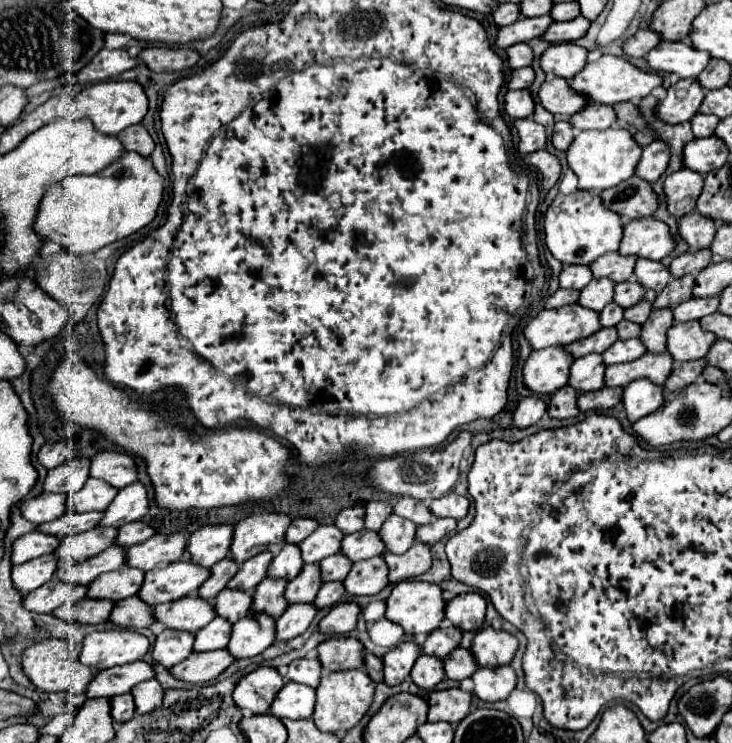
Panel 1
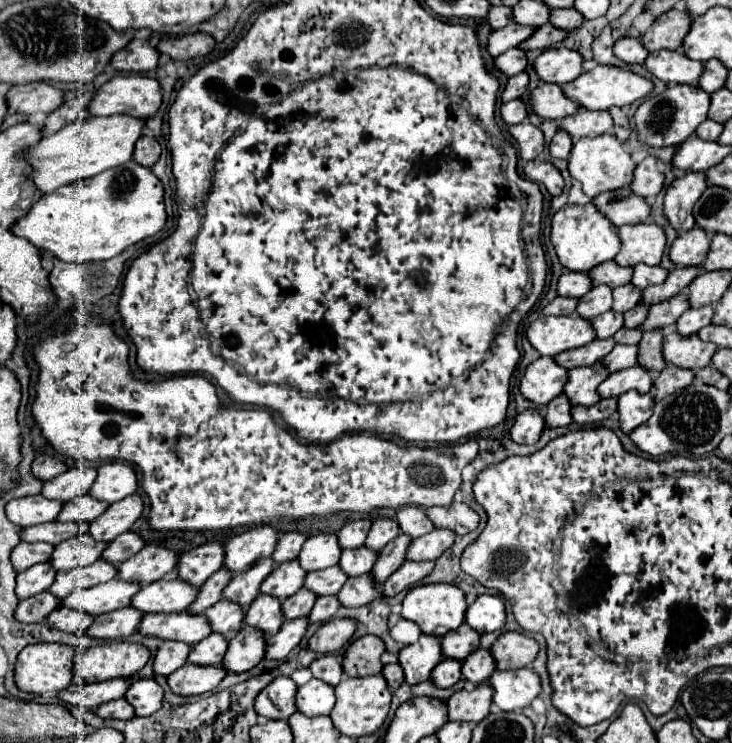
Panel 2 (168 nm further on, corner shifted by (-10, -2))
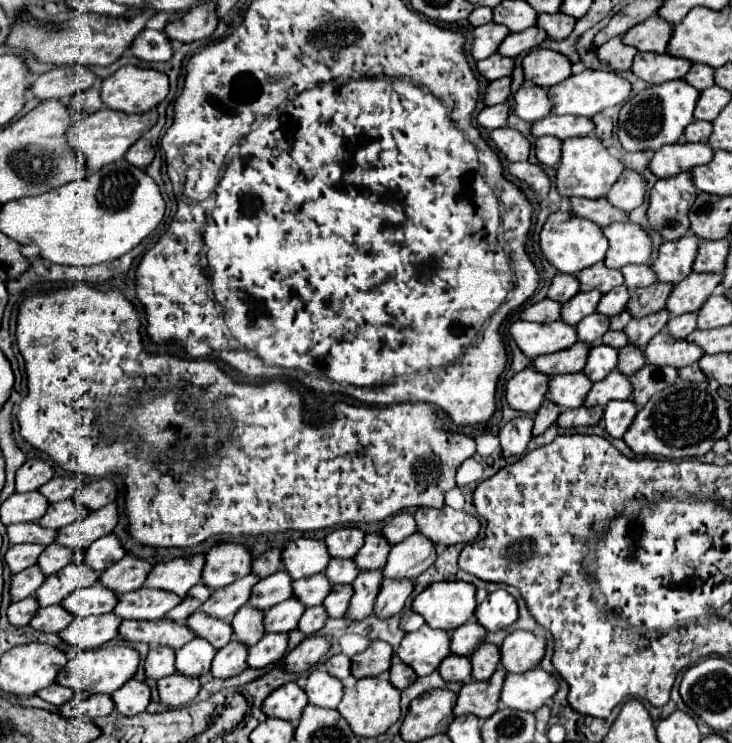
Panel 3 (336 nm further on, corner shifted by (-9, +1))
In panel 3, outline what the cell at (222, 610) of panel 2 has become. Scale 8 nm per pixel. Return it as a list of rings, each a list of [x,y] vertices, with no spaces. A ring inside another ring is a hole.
[[[202,610],[194,612],[188,620],[186,626],[198,636],[208,640],[216,650],[224,648],[230,640],[232,640],[232,632],[230,632],[230,624],[224,620],[214,620],[210,616],[206,616]]]

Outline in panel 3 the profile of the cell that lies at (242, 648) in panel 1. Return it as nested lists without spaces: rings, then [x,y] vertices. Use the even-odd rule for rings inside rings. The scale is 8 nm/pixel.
[[[232,640],[226,648],[218,650],[212,662],[212,676],[214,678],[232,678],[246,670],[246,652],[248,648],[244,644],[238,644]]]

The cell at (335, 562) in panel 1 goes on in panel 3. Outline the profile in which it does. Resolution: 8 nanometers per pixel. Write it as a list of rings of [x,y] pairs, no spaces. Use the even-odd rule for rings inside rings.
[[[320,572],[306,580],[296,580],[292,584],[292,590],[294,590],[294,598],[300,600],[306,608],[310,608],[310,606],[322,604],[322,600],[326,598],[326,592],[330,592],[330,582]]]

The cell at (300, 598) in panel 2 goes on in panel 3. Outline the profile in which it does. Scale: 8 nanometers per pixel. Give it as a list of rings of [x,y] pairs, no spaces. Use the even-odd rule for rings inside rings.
[[[286,600],[284,604],[278,604],[264,612],[264,630],[266,634],[286,634],[298,628],[298,620],[304,614],[306,608],[298,604],[298,600]]]

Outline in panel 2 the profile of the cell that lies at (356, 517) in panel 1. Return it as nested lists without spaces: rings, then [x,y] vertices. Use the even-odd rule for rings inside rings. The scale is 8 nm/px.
[[[357,519],[357,521],[349,521],[339,533],[339,543],[343,549],[357,549],[365,543],[367,533],[369,533],[371,521],[369,519]]]

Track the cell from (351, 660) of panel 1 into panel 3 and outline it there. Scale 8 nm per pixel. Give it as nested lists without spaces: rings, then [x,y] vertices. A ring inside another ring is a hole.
[[[382,640],[372,642],[368,650],[352,656],[352,676],[356,680],[380,676],[382,672],[388,672],[390,666],[392,666],[392,646]]]

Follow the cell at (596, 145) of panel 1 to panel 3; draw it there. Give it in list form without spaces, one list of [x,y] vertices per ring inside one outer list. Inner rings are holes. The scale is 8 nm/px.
[[[596,136],[584,138],[568,138],[562,142],[562,158],[560,168],[556,170],[556,190],[560,196],[582,196],[582,198],[602,198],[612,188],[612,184],[620,178],[624,164],[614,158]]]

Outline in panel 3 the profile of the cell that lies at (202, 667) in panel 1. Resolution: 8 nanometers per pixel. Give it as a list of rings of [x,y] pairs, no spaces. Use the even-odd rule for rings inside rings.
[[[168,676],[158,680],[160,704],[168,708],[180,708],[194,700],[200,690],[200,680],[186,680],[186,676]]]

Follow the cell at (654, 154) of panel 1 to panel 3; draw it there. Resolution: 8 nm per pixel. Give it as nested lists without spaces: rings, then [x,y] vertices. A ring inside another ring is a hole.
[[[624,170],[622,176],[616,180],[616,184],[610,188],[610,192],[606,194],[606,200],[622,210],[622,212],[630,212],[634,208],[638,208],[644,200],[644,194],[646,194],[646,182],[640,174],[636,172],[630,172],[630,170]]]

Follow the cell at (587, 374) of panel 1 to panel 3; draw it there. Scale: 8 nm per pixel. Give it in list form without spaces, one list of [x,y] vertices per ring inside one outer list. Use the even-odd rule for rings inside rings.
[[[576,372],[570,376],[552,376],[548,382],[546,400],[554,402],[560,408],[580,408],[590,386],[592,382],[584,372]]]

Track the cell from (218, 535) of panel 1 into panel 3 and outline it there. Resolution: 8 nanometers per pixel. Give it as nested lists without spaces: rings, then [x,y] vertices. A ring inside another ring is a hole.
[[[202,554],[156,564],[150,570],[144,582],[144,588],[158,588],[158,590],[174,592],[182,598],[194,584],[198,584],[198,576],[202,574],[202,564],[204,564]]]

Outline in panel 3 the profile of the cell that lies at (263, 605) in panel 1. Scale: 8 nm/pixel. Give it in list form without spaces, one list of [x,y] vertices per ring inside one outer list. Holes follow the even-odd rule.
[[[248,604],[232,618],[232,630],[234,638],[246,646],[254,646],[264,636],[264,624],[262,624],[264,612],[258,608],[250,608]]]

